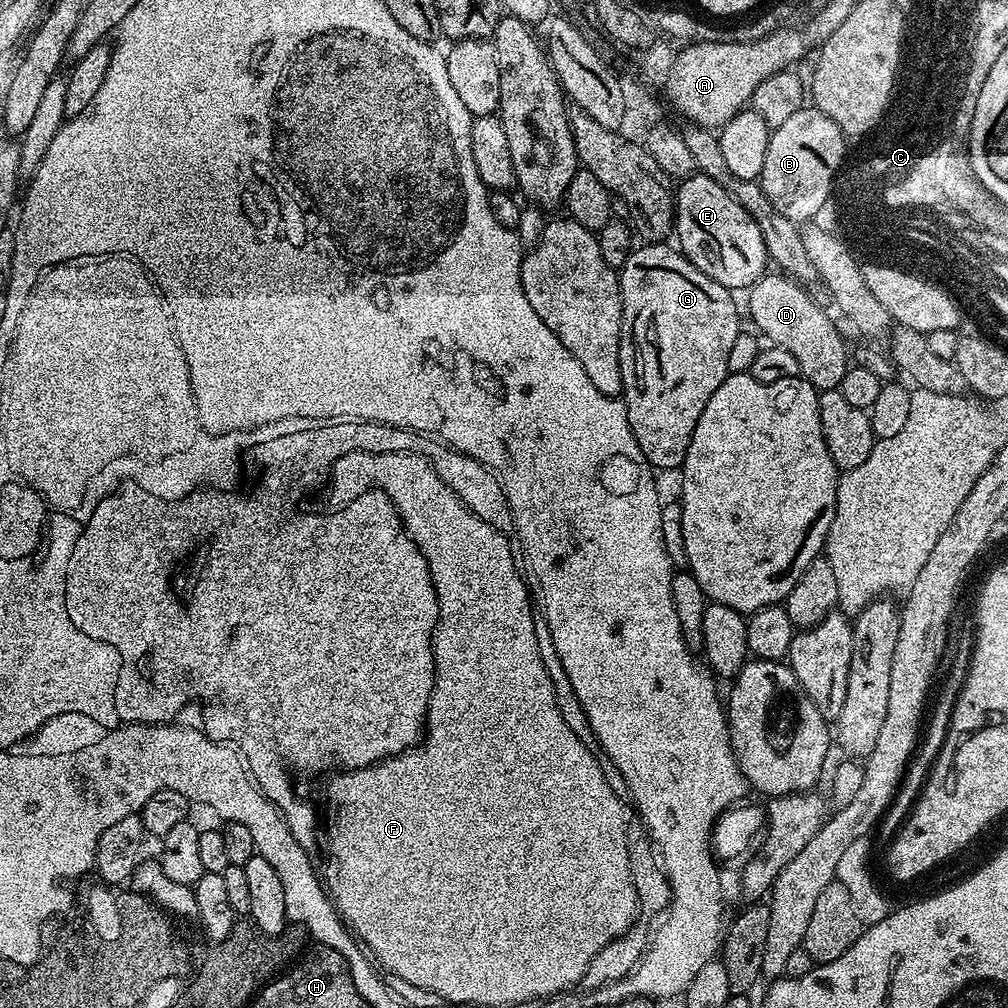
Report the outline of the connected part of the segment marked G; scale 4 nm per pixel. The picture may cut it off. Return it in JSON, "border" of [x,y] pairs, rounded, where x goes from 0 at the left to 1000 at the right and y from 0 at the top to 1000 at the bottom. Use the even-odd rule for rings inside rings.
{"border":[[[639,240],[637,242],[639,243],[636,246],[635,243],[628,245],[627,250],[621,256],[619,265],[613,270],[615,295],[617,296],[617,327],[615,328],[615,366],[619,380],[617,396],[625,415],[625,427],[629,431],[633,442],[637,442],[637,450],[643,455],[643,459],[651,466],[655,466],[655,464],[674,465],[681,454],[681,446],[685,442],[688,423],[692,423],[692,415],[696,415],[696,407],[700,407],[700,399],[704,399],[704,391],[708,391],[708,387],[712,387],[712,383],[716,383],[718,376],[724,372],[722,367],[724,346],[728,343],[728,335],[732,335],[736,328],[736,322],[734,322],[736,310],[735,307],[734,310],[730,307],[724,287],[708,280],[708,276],[696,272],[696,268],[692,268],[692,264],[685,261],[678,250],[670,245],[662,246],[662,241],[659,240]]]}

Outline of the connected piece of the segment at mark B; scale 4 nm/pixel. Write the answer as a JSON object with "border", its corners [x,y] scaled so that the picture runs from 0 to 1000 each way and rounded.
{"border":[[[799,105],[763,134],[760,161],[752,182],[774,212],[796,220],[812,213],[822,201],[821,183],[829,159],[833,159],[833,131],[828,121],[809,105]]]}

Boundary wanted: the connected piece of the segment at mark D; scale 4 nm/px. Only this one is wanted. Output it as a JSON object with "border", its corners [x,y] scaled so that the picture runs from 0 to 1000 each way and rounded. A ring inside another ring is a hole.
{"border":[[[759,272],[741,287],[740,313],[758,328],[757,336],[763,342],[782,348],[792,355],[792,367],[811,387],[832,386],[835,375],[843,363],[843,345],[837,342],[837,333],[829,321],[797,290],[793,281],[779,273]]]}

